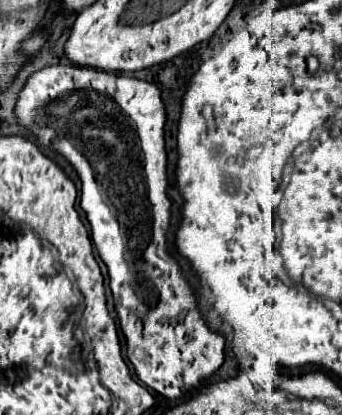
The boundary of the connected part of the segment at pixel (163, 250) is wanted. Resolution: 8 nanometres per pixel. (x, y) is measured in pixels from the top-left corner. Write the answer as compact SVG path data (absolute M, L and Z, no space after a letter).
M52 65L28 79L16 103L16 115L20 125L30 129L40 143L52 143L74 165L82 181L80 207L90 221L94 247L108 267L114 309L128 341L128 359L140 383L166 399L180 399L224 363L224 337L210 331L200 319L196 297L170 253L170 201L166 197L168 181L162 131L166 109L160 99L160 89L144 79L92 67Z

